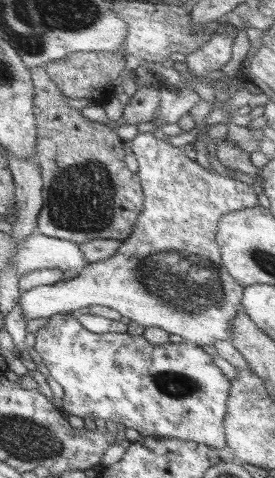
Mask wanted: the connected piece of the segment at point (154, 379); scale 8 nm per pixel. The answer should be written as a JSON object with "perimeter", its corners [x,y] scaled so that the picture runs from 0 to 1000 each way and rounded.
{"perimeter":[[[247,657],[182,661],[167,678],[131,695],[124,736],[175,774],[182,791],[225,812],[225,854],[233,870],[262,866],[327,879],[400,879],[495,900],[509,912],[538,916],[647,916],[669,925],[713,925],[764,933],[778,941],[815,937],[815,895],[807,874],[822,866],[829,812],[836,799],[771,762],[771,745],[742,741],[720,724],[691,715],[662,720],[545,720],[524,703],[473,699],[335,699],[305,690]]]}

